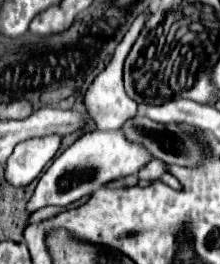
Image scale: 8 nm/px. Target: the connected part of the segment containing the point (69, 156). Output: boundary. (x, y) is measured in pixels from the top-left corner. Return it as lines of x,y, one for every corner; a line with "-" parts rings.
122,130
86,132
68,150
64,150
52,162
52,166
42,174
42,178
38,180
38,186
28,202
28,210
34,212
34,210
48,206
48,204
64,208
84,196
90,196
92,192
106,186
108,182
114,182
118,178
126,178
130,174
138,174
138,170
144,168
150,160
154,160
150,150
138,142
130,142

